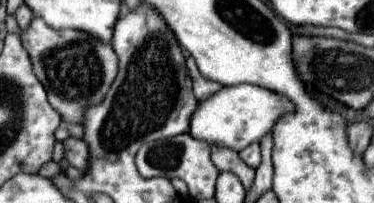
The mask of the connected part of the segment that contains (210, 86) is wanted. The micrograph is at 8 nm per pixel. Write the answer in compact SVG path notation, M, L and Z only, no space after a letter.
M187 57L187 69L189 69L191 81L193 81L193 93L195 93L195 97L197 97L199 101L205 99L205 97L209 97L209 95L213 95L215 91L219 91L219 89L223 87L223 85L219 85L219 83L215 83L215 81L205 79L205 77L199 73L193 57Z

